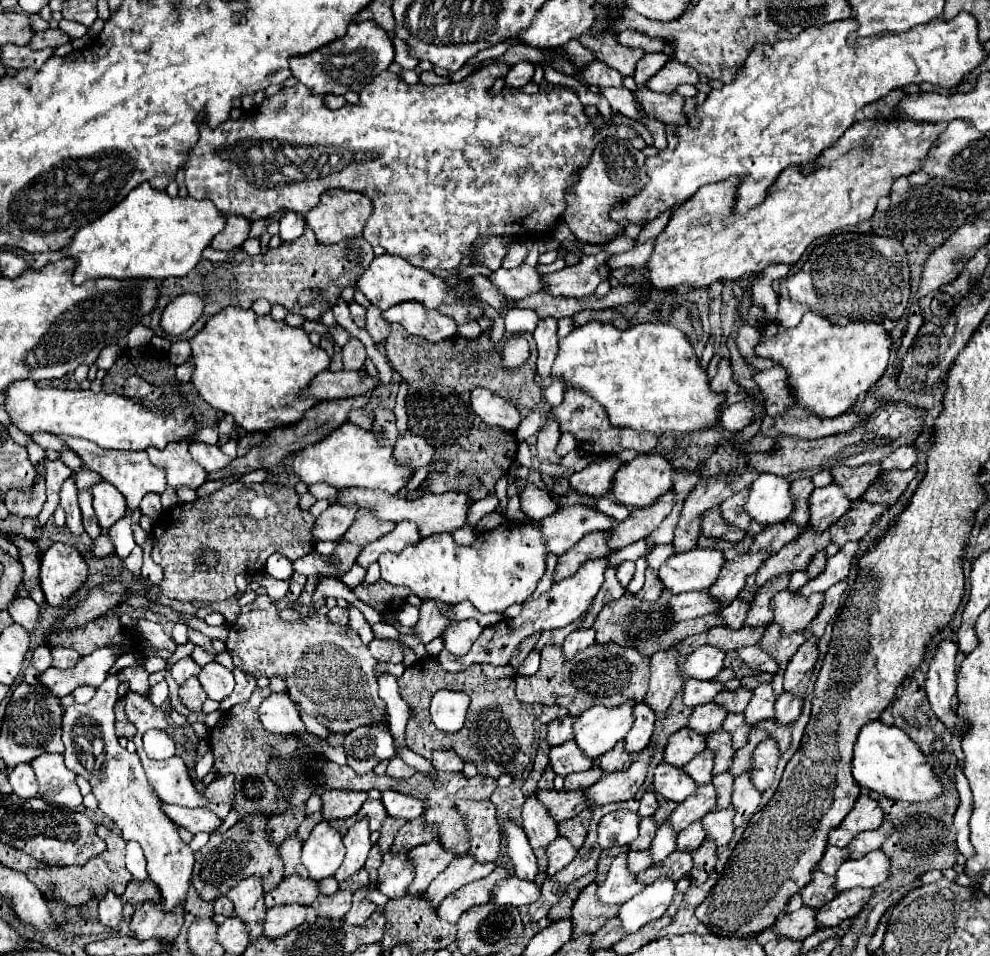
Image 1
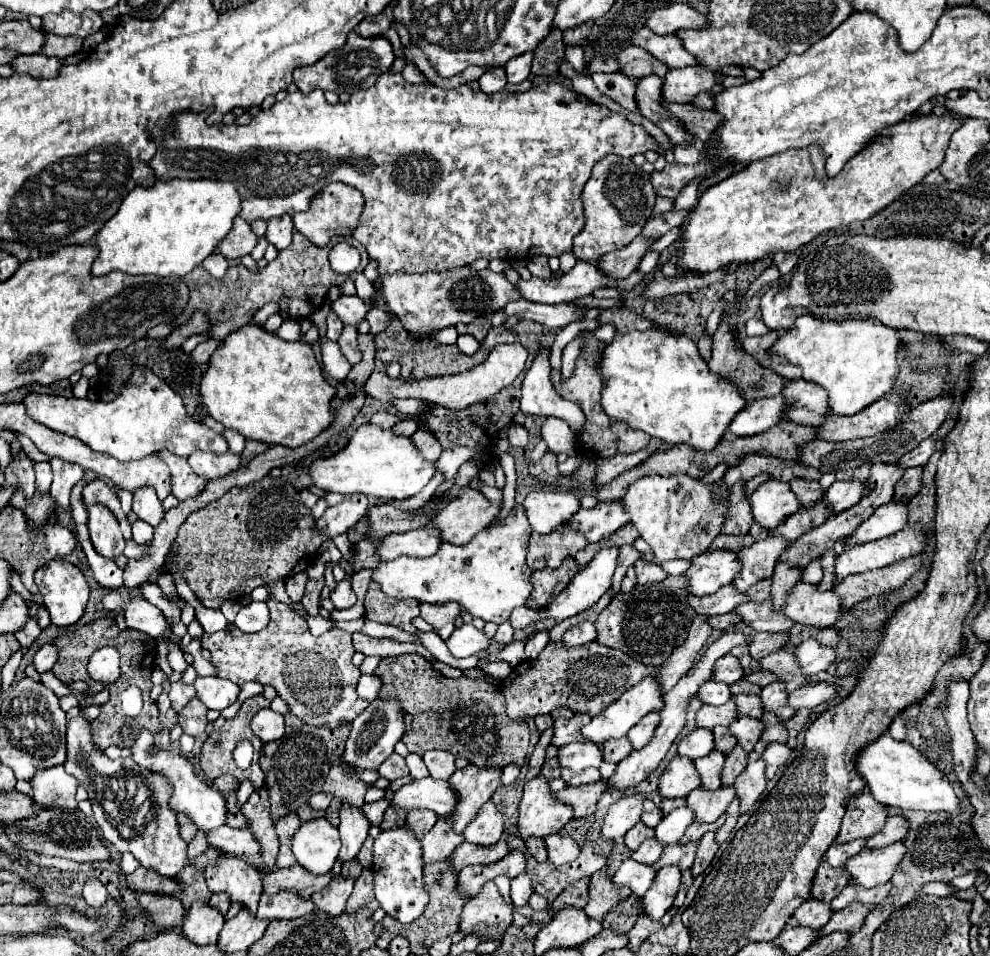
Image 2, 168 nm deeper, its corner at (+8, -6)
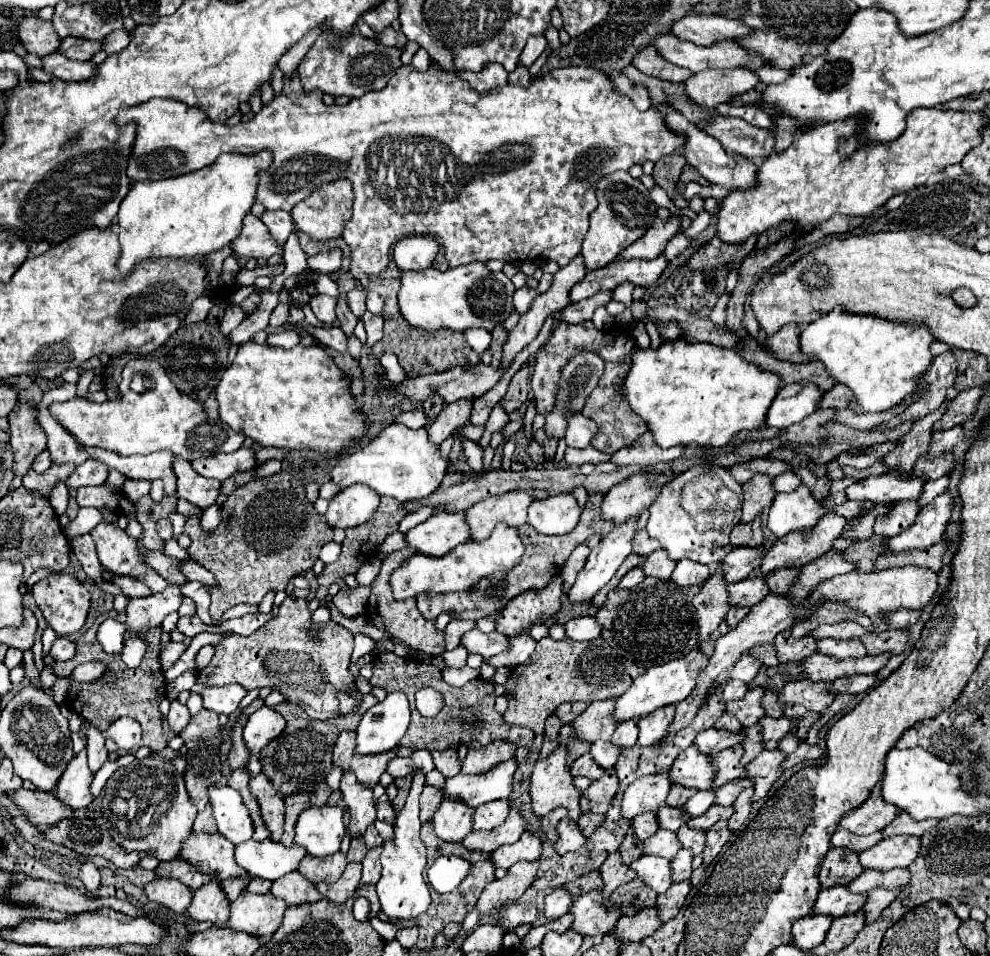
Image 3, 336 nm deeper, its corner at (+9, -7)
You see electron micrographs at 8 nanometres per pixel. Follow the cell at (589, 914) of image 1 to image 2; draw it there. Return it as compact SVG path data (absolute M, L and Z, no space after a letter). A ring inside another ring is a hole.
M607 866L597 870L591 876L589 884L589 904L585 906L587 914L593 914L593 920L603 922L605 914L611 906L615 906L619 900L627 898L631 894L629 886L617 886L611 876L607 874Z

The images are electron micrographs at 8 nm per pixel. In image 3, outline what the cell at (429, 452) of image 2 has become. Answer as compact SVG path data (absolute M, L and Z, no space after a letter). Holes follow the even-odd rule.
M468 399L446 405L442 409L442 413L436 417L436 421L428 427L428 437L432 439L432 443L440 445L446 437L450 437L454 433L456 427L468 423L470 409L472 409L472 401L468 401Z

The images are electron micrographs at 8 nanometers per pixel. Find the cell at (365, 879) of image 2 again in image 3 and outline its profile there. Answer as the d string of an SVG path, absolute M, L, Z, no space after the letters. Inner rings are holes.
M374 847L366 853L364 861L362 861L362 879L360 879L360 887L368 887L368 885L376 885L380 879L380 847Z

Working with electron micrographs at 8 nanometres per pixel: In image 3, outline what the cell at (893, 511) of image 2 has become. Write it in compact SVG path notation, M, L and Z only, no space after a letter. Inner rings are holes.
M900 501L890 509L888 515L876 519L874 533L882 537L894 537L914 523L918 511L920 507L916 505L916 501Z

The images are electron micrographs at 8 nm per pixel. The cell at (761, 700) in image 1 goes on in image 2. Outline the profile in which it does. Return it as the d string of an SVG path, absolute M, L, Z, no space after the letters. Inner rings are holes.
M773 682L773 684L765 686L761 692L761 700L763 700L765 710L775 712L783 720L789 720L791 716L797 714L797 710L787 704L787 698L789 698L789 694L787 694L783 682Z

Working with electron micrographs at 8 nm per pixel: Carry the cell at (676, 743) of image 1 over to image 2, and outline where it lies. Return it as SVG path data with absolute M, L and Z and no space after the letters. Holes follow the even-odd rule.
M695 728L689 736L685 736L679 742L677 754L679 756L689 756L689 758L697 760L701 756L707 756L713 748L715 748L715 744L713 744L713 732L705 730L705 728Z

